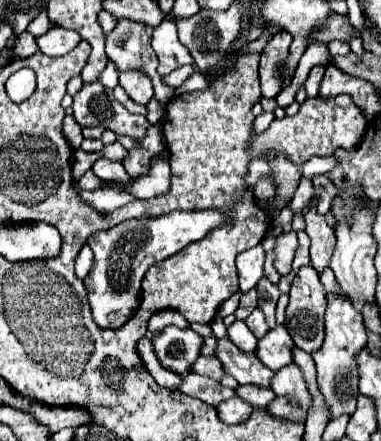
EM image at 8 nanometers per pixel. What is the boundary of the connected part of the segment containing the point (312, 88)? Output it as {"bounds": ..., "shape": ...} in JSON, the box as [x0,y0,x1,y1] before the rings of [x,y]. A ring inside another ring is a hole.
{"bounds":[304,66,325,98],"shape":[[[315,66],[312,68],[309,76],[304,84],[307,93],[307,98],[318,96],[319,84],[325,73],[324,66]]]}

